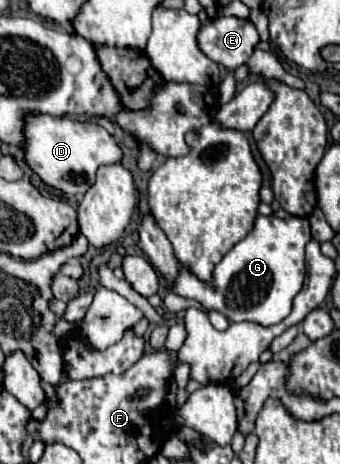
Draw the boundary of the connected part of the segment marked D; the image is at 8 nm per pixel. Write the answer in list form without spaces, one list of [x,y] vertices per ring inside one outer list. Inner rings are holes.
[[[30,115],[26,129],[26,161],[38,177],[54,189],[66,195],[84,195],[94,183],[98,167],[118,163],[122,159],[122,149],[114,137],[100,125],[92,121],[72,121],[68,117],[50,115]]]

